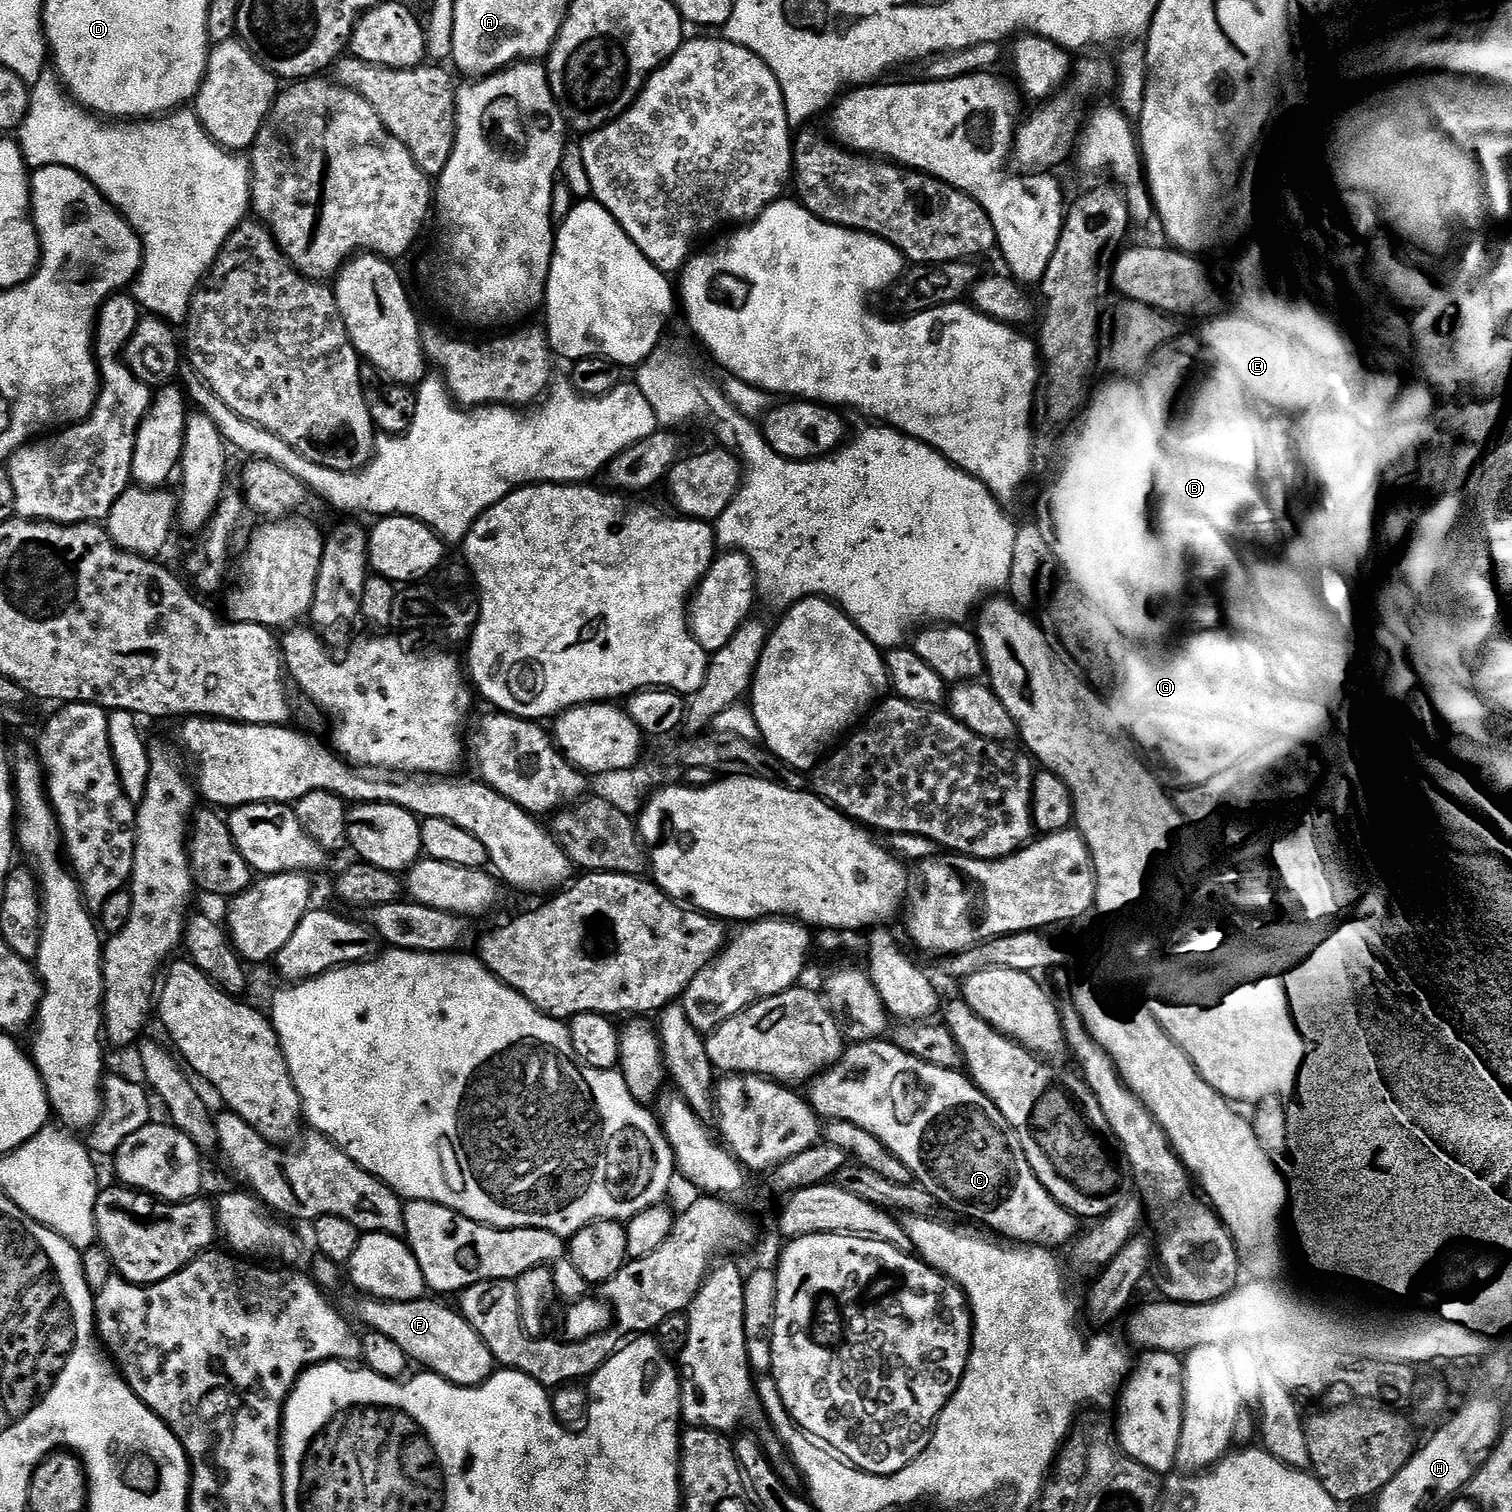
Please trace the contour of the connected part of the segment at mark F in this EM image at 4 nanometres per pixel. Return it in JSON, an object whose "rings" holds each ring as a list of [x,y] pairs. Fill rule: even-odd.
{"rings":[[[360,1298],[356,1316],[369,1332],[384,1334],[403,1350],[407,1359],[421,1369],[435,1372],[443,1380],[463,1388],[476,1388],[486,1379],[484,1364],[480,1361],[482,1345],[478,1334],[466,1323],[452,1324],[452,1312],[436,1300],[378,1300]]]}

